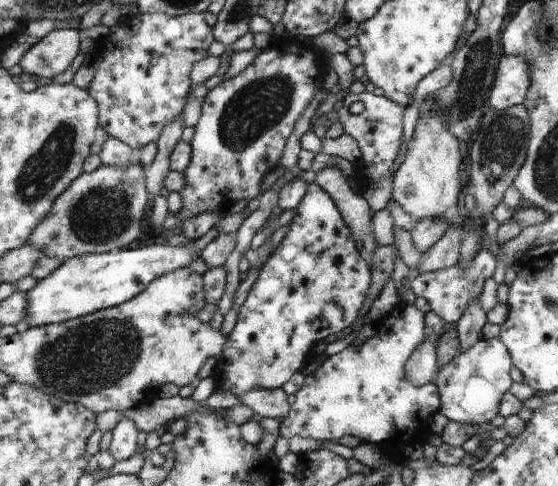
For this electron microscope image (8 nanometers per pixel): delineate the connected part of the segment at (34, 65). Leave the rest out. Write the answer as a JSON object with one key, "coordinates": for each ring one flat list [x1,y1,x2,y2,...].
{"coordinates":[[80,29,55,30,27,51,19,64,37,77,59,79,81,54,81,41]]}

